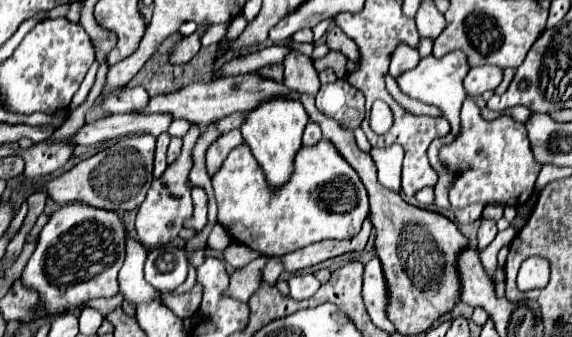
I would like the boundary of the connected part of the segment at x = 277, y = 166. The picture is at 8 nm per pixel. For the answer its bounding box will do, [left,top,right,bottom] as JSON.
[240,96,308,186]

